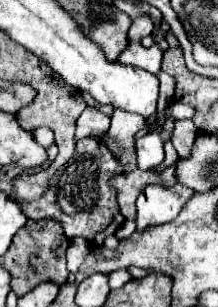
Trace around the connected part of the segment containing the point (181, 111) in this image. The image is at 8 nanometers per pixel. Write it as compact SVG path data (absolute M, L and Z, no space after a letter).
M175 102L165 109L165 121L169 117L173 117L174 120L181 120L192 119L193 116L194 109L187 104L182 104L180 102Z

